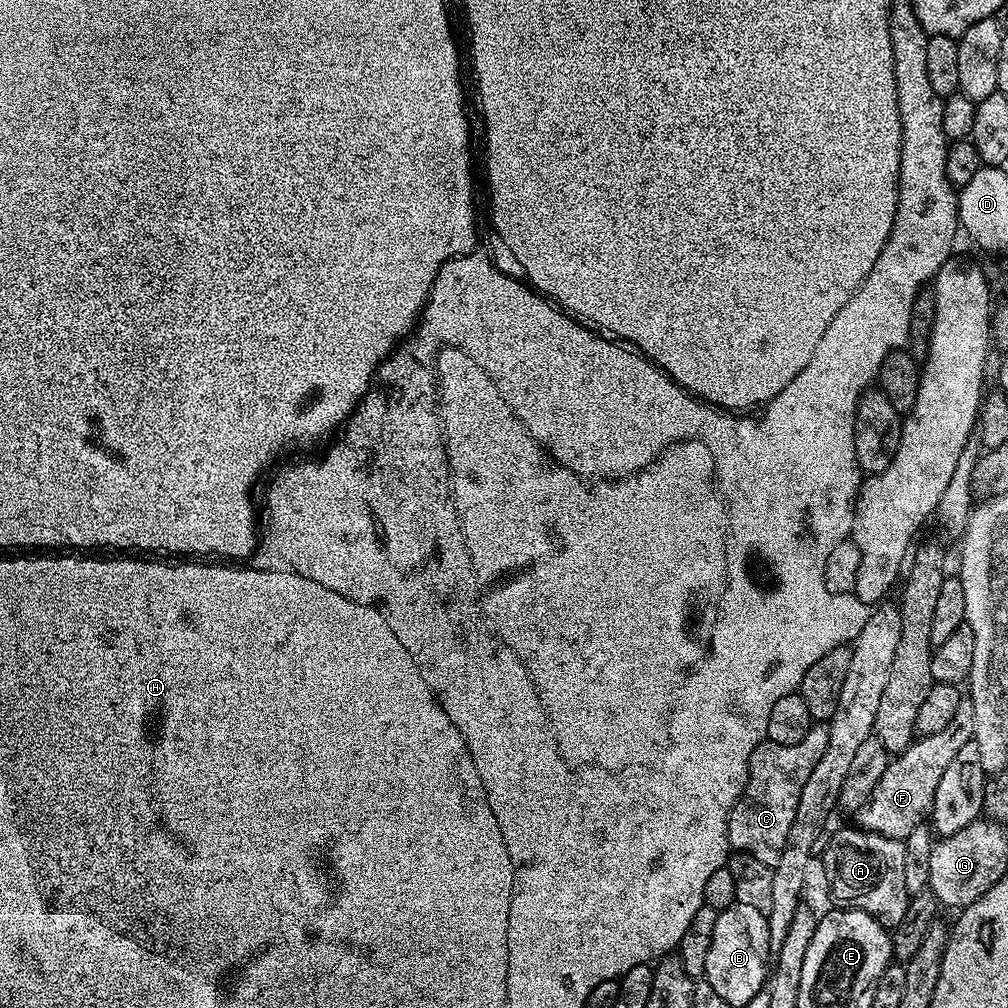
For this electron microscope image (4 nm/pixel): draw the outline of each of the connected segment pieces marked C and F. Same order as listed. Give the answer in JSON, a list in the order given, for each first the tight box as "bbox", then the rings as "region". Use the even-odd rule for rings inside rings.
[{"bbox":[728,722,829,865],"region":[[[816,722],[806,738],[794,742],[794,746],[778,746],[778,742],[765,739],[756,747],[754,754],[750,754],[744,793],[728,819],[728,843],[735,851],[750,854],[750,858],[758,858],[758,862],[776,865],[778,858],[782,858],[790,826],[794,823],[802,786],[806,786],[806,778],[810,778],[814,766],[818,766],[818,758],[826,754],[829,742],[828,724]]]},{"bbox":[854,699,975,841],"region":[[[961,699],[946,730],[913,739],[905,752],[889,759],[882,782],[874,786],[868,801],[854,814],[855,823],[868,832],[907,841],[908,835],[929,819],[934,806],[934,790],[938,790],[938,781],[942,779],[942,774],[946,774],[946,766],[958,758],[958,750],[962,750],[962,746],[973,740],[975,735],[974,706],[971,699]]]}]

